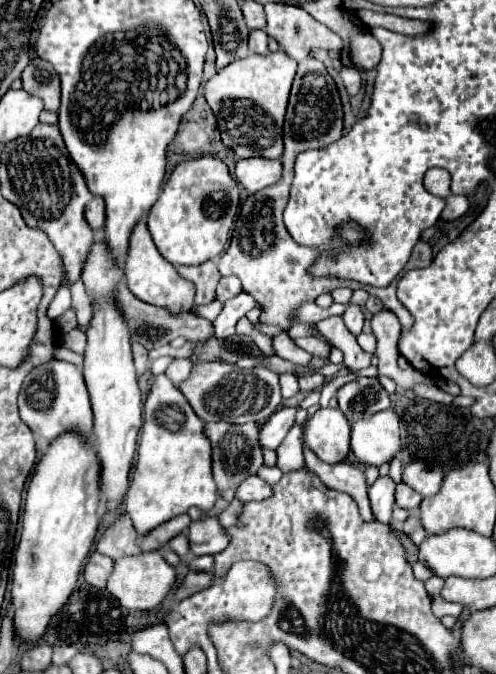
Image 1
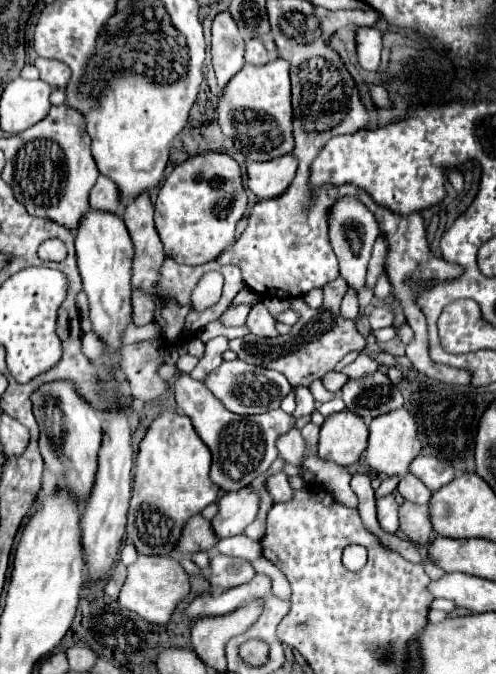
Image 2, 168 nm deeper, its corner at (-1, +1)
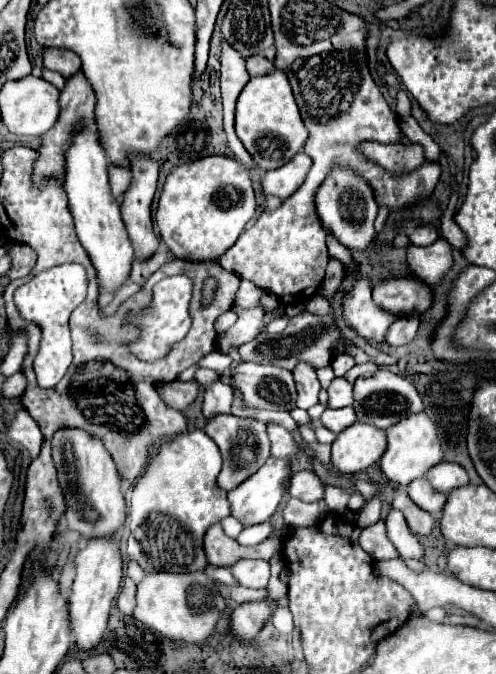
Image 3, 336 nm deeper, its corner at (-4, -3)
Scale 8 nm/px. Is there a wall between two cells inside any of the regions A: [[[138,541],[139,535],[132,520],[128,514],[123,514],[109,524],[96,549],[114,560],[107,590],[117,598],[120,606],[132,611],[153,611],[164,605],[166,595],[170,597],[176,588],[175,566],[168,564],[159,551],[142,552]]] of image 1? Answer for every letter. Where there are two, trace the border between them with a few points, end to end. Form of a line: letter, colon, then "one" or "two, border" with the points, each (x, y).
A: two, border (142, 553), (122, 556), (114, 560)

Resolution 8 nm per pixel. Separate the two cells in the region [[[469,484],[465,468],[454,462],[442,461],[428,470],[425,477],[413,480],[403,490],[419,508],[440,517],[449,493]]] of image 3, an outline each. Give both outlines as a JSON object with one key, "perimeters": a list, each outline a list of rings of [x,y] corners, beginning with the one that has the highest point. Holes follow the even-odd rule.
{"perimeters":[[[[442,461],[428,470],[425,478],[434,490],[449,495],[453,490],[469,485],[467,470],[454,462]]],[[[425,477],[413,480],[403,490],[419,508],[437,517],[440,517],[444,511],[444,506],[448,500],[448,495],[434,490]]]]}

